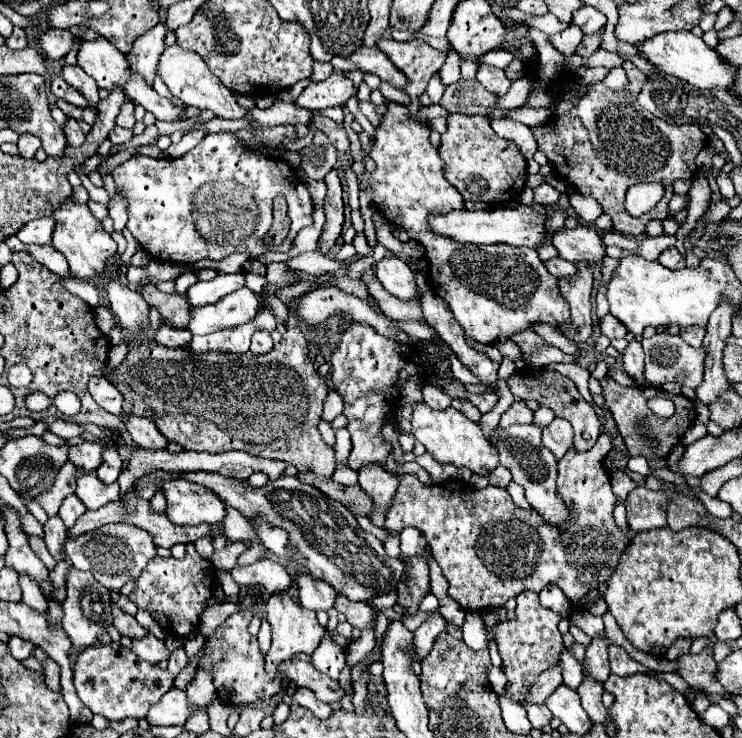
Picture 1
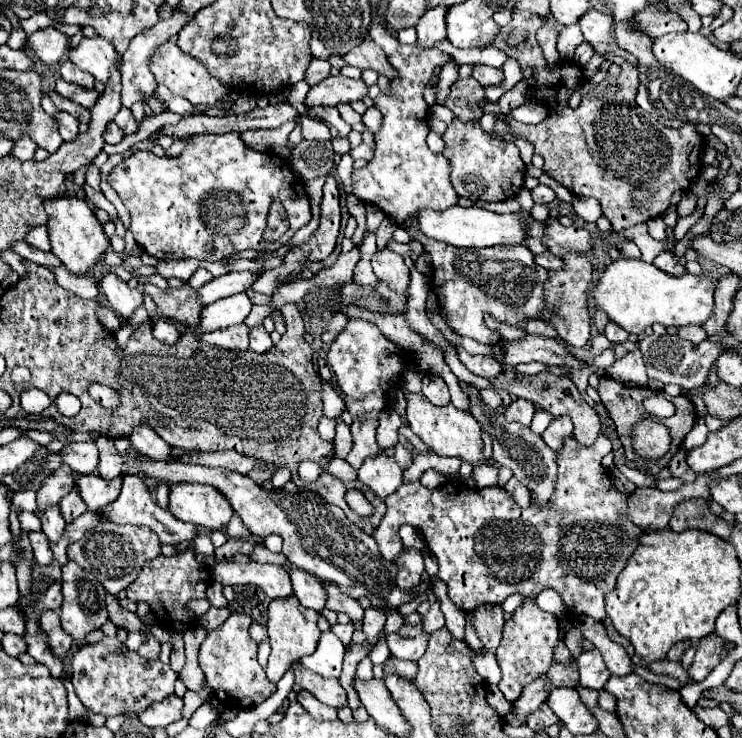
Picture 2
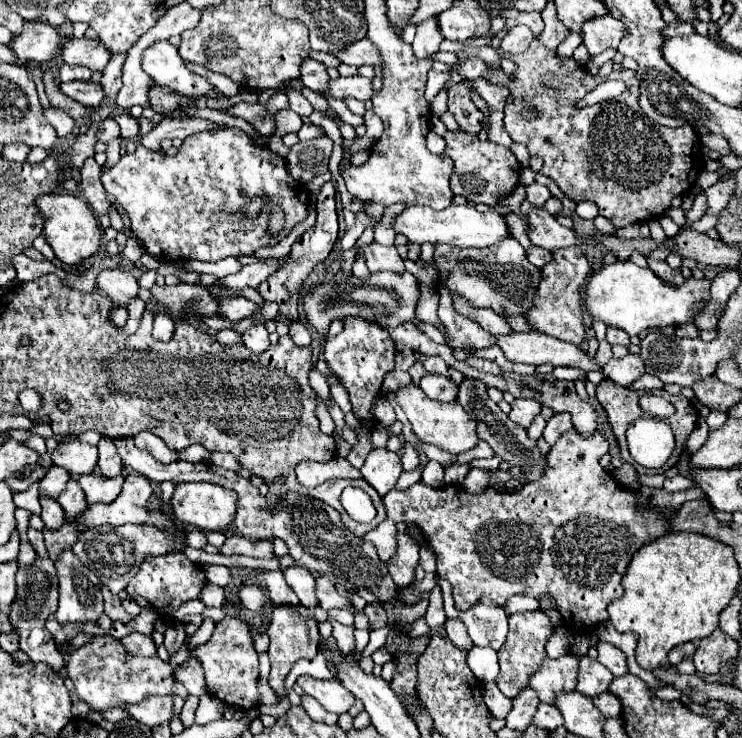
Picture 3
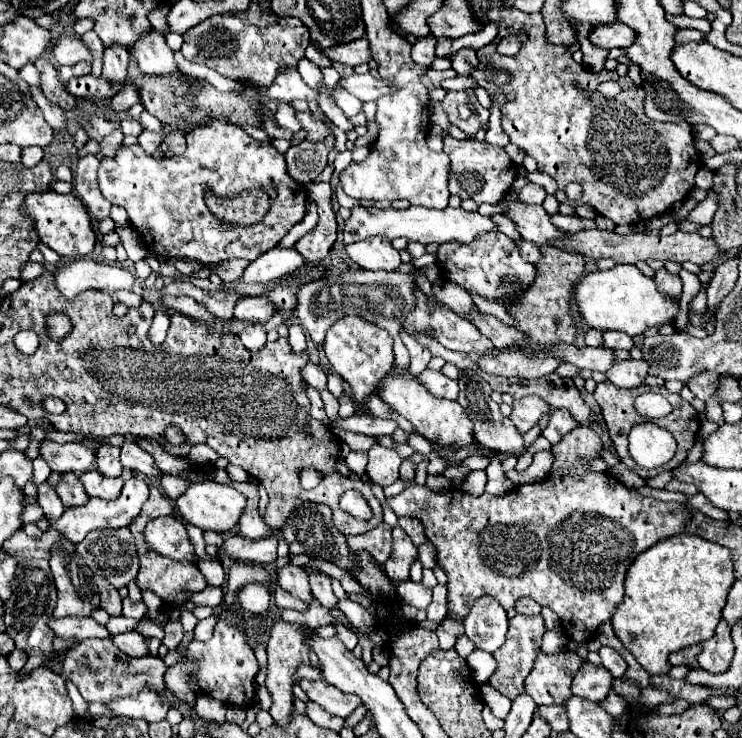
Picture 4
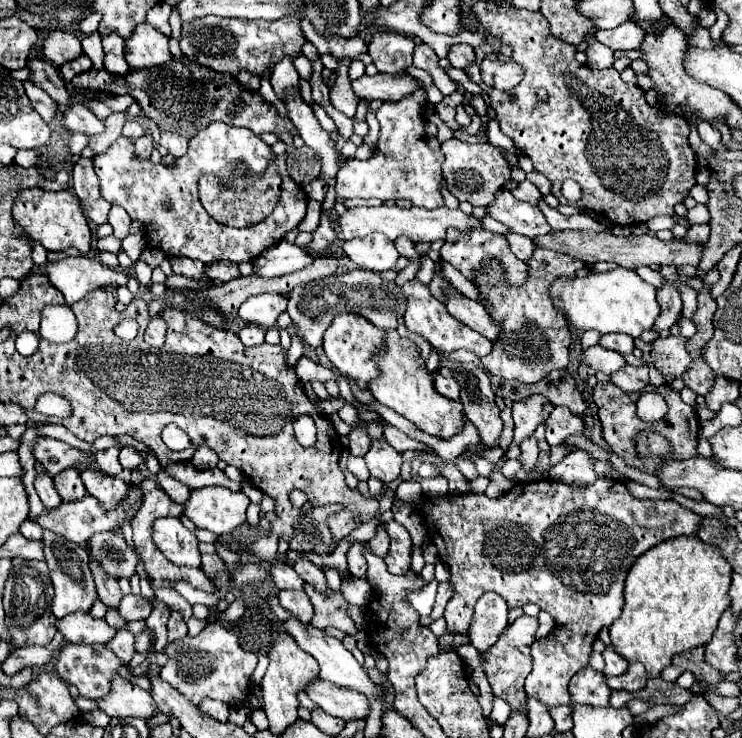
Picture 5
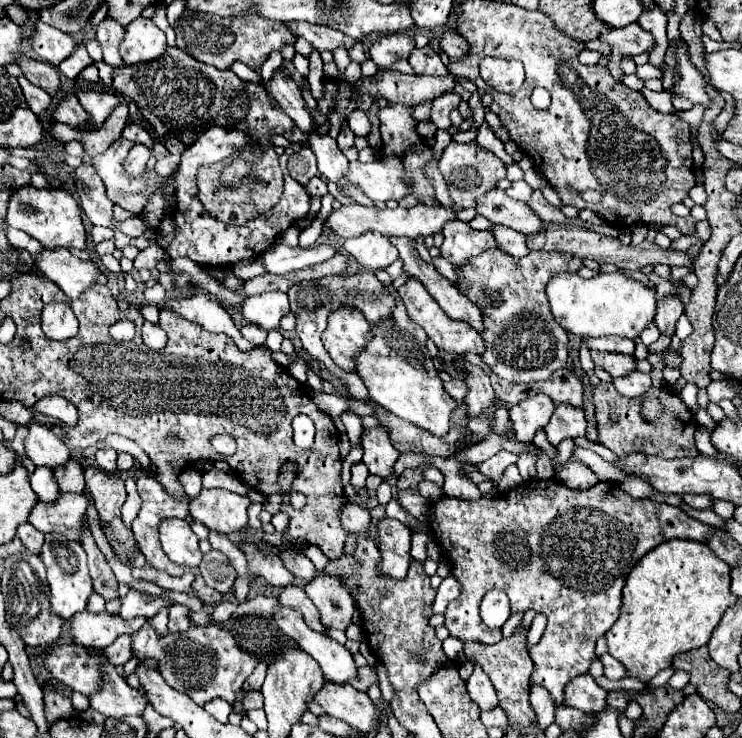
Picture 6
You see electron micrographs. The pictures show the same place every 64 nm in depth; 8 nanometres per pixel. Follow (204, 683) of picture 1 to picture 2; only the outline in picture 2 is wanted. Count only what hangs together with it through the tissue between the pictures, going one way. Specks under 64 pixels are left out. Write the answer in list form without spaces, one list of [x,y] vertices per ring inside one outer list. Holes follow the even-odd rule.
[[[206,684],[200,692],[192,692],[192,690],[188,690],[186,694],[184,694],[184,708],[182,708],[182,718],[184,720],[190,720],[190,716],[194,714],[194,710],[198,708],[198,706],[202,706],[206,700],[210,700],[212,698],[212,688]]]

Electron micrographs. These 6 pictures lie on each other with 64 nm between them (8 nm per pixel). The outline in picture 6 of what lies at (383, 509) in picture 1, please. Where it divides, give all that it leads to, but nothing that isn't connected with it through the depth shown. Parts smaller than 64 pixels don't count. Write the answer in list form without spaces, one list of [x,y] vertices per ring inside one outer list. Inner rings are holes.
[[[382,426],[364,428],[362,446],[364,446],[362,462],[368,466],[370,474],[378,474],[382,478],[392,476],[392,466],[400,454],[396,452],[396,448],[392,448],[388,432]]]

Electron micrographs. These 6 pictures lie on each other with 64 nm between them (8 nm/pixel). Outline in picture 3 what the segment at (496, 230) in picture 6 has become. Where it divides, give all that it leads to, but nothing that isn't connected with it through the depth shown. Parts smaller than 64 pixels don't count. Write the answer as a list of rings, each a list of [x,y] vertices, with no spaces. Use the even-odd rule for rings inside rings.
[[[532,246],[530,250],[526,250],[526,258],[528,258],[534,266],[538,266],[538,268],[542,268],[544,264],[548,264],[548,262],[552,260],[552,256],[550,256],[548,250],[536,248],[536,246]]]

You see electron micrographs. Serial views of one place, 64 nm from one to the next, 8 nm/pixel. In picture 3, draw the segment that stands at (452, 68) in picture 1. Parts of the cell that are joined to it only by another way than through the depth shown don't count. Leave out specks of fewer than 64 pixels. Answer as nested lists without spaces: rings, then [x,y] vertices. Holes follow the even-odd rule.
[[[442,90],[442,92],[438,92],[438,96],[432,100],[432,104],[430,104],[430,110],[432,110],[432,116],[434,118],[440,118],[448,108],[446,108],[446,90]]]

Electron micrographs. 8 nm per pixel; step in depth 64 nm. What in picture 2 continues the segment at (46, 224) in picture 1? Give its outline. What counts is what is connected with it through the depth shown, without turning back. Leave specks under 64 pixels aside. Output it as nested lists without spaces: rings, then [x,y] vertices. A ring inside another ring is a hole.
[[[46,225],[38,226],[38,228],[32,228],[32,230],[28,232],[25,241],[28,242],[28,244],[32,244],[32,246],[38,248],[38,250],[42,250],[42,252],[51,251]]]

